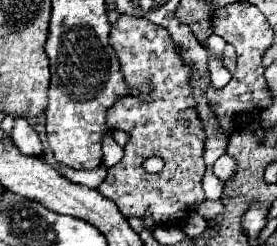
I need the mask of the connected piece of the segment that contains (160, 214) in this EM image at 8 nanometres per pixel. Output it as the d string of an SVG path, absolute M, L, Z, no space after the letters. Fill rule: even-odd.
M121 16L111 28L109 44L117 54L127 86L151 84L153 102L145 104L139 98L125 96L107 110L107 126L125 130L129 142L123 148L125 156L107 170L107 178L99 184L97 192L111 198L125 218L153 218L155 228L185 222L197 212L195 206L205 200L201 188L201 176L205 172L205 124L195 112L191 64L181 58L169 30L137 16ZM149 156L163 158L165 166L159 174L147 174L143 170L141 164Z

